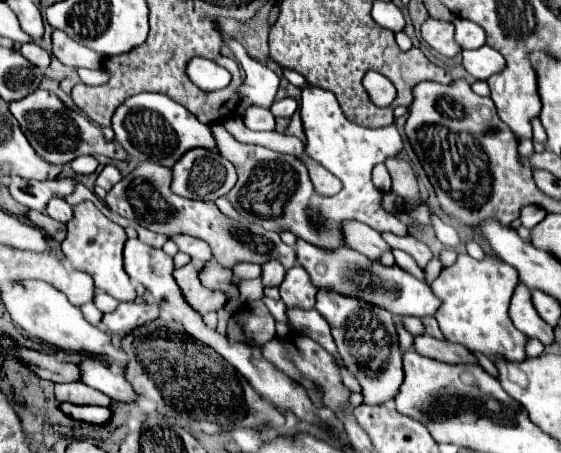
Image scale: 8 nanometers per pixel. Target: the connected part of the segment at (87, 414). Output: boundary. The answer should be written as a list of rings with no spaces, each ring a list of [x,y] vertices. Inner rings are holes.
[[[61,402],[59,408],[63,410],[63,414],[67,414],[75,420],[89,422],[89,424],[105,424],[111,416],[111,410],[103,408],[103,406],[77,406],[77,404],[69,404],[69,402]]]

